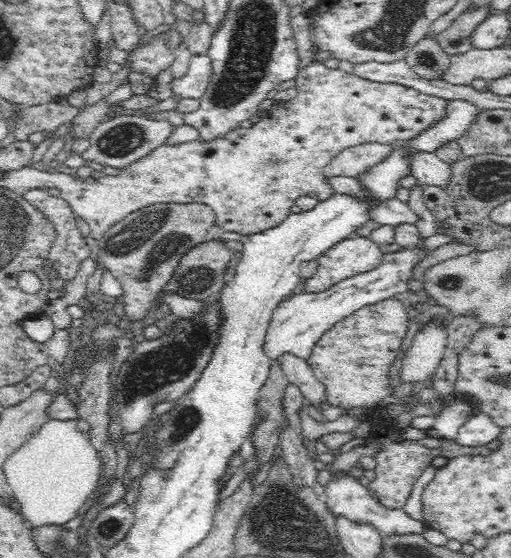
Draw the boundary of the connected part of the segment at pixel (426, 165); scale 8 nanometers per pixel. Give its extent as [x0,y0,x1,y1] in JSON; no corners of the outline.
[410,152,451,188]

